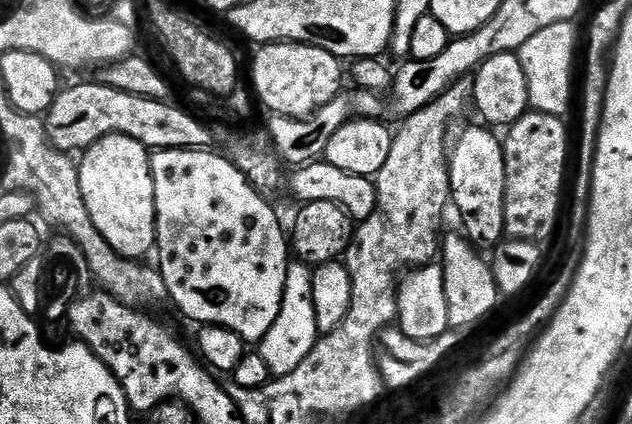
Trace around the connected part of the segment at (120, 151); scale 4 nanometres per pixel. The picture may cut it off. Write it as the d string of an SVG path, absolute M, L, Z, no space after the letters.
M104 136L98 142L91 144L78 160L82 199L86 204L86 210L89 211L90 220L97 228L98 234L110 244L113 250L118 254L122 254L128 260L139 261L144 258L147 252L151 253L156 247L156 203L154 202L154 178L152 177L154 164L153 161L148 161L148 156L150 156L149 149L144 148L140 140L135 140L129 136Z

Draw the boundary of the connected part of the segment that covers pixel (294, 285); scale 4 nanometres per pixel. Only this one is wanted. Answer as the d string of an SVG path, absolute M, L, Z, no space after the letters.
M303 262L289 263L286 286L282 294L282 310L278 310L278 318L274 318L274 326L270 326L263 340L259 341L260 357L262 362L266 362L268 371L273 377L285 376L298 370L302 358L310 354L317 339L314 302L312 301L312 272L309 265Z

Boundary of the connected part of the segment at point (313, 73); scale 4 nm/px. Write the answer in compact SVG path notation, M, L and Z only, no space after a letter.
M265 44L255 49L251 87L255 95L277 117L303 120L315 114L342 92L340 83L346 72L340 69L341 57L309 44Z

